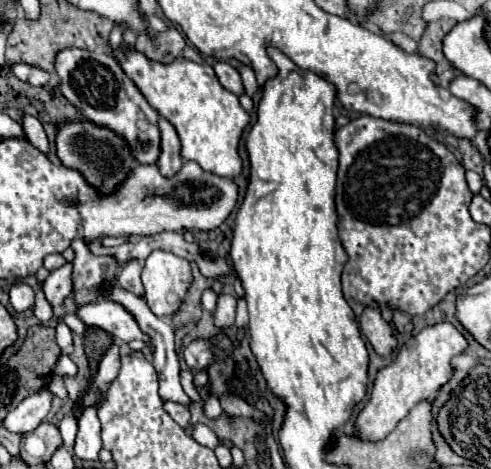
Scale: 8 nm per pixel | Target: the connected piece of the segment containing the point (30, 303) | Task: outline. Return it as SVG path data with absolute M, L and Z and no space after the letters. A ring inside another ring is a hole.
M18 283L10 289L10 303L16 313L24 313L34 307L34 289L26 283Z

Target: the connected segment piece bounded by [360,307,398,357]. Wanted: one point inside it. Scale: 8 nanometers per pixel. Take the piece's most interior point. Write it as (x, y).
(378, 332)

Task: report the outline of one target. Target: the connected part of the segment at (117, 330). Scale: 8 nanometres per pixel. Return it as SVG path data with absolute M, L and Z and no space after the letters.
M102 299L98 303L90 303L84 305L76 311L76 315L90 327L98 327L114 337L118 337L120 341L128 343L132 339L140 339L144 343L150 343L148 335L140 331L134 315L130 311L126 311L120 303L112 301L112 299Z

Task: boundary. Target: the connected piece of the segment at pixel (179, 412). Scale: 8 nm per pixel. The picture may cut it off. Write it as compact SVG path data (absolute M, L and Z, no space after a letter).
M164 401L164 409L168 411L168 415L182 427L186 429L190 425L190 411L184 407L184 405L178 405L178 403L172 403L172 401Z

